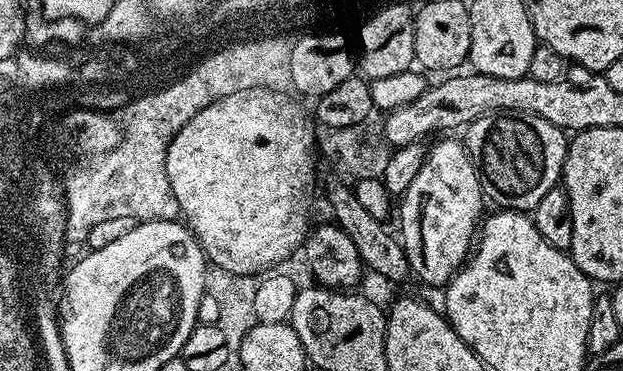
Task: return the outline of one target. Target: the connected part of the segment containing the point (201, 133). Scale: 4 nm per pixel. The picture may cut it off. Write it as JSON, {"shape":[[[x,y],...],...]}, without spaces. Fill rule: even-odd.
{"shape":[[[257,89],[213,99],[167,147],[167,183],[179,199],[184,224],[197,238],[206,258],[235,276],[252,278],[253,273],[276,270],[280,261],[304,246],[311,229],[309,192],[313,189],[313,168],[319,160],[318,134],[312,119],[289,97]]]}

